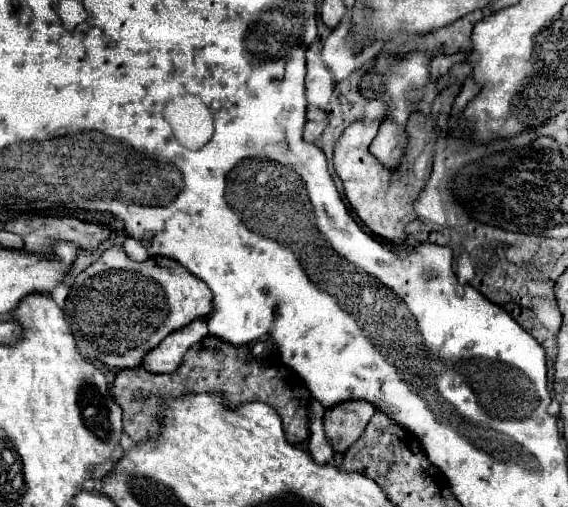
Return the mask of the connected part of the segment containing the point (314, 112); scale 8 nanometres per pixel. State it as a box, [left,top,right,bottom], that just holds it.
[305,105,329,141]

